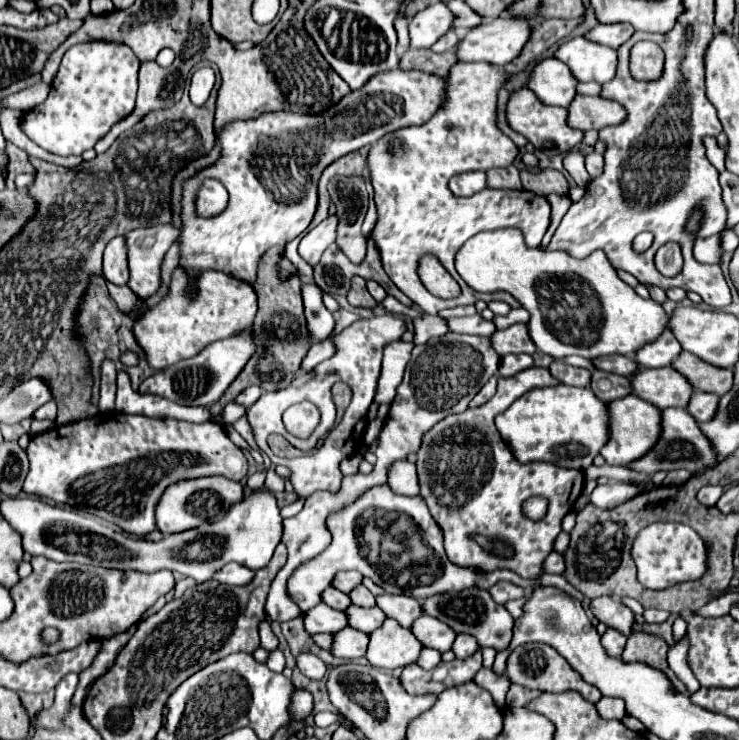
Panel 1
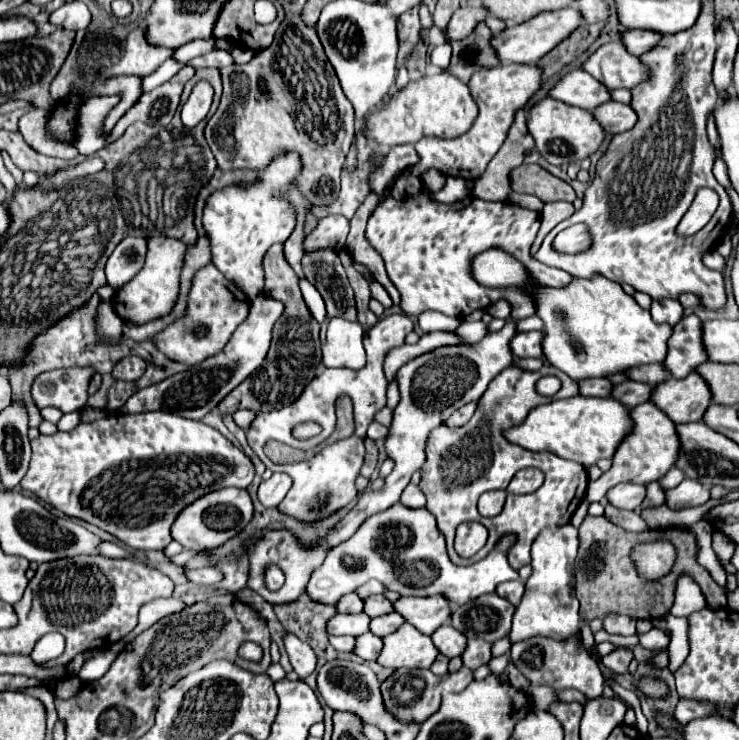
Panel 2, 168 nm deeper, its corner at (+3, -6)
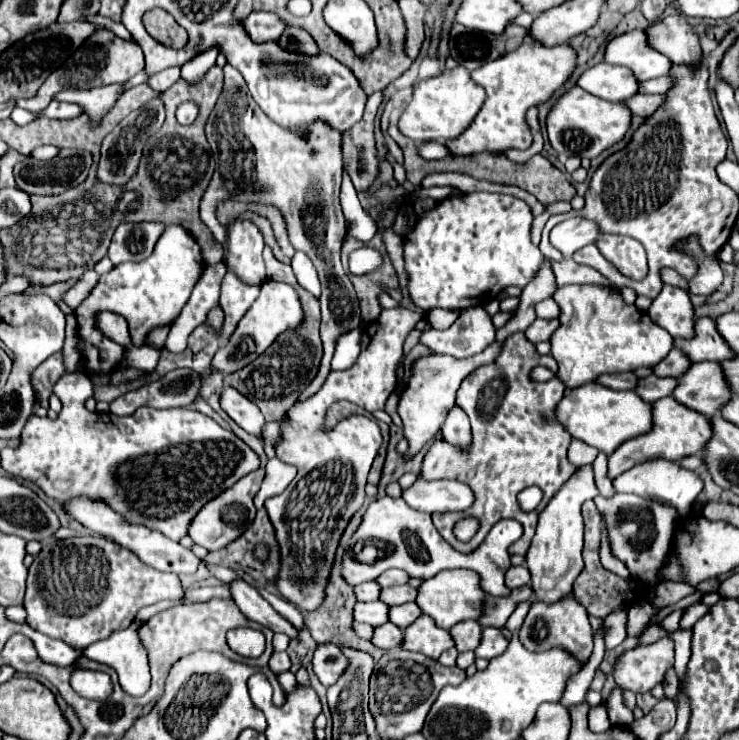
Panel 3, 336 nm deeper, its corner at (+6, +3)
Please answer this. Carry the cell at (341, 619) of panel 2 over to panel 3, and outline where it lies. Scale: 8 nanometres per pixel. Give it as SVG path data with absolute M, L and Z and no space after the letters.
M383 601L357 603L355 605L355 621L363 621L373 627L379 627L379 625L387 623L387 609L389 609L389 605Z

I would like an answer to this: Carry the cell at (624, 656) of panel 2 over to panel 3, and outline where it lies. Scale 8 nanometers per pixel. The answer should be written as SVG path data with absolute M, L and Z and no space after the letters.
M669 637L659 639L653 645L635 647L625 651L613 671L619 687L633 693L649 693L655 685L661 685L665 673L673 667L673 643Z

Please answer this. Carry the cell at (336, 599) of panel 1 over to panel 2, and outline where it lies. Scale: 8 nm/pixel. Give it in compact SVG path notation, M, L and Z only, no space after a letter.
M346 594L342 596L342 600L338 600L336 608L338 612L344 612L344 614L356 614L356 612L362 612L362 600L356 594Z

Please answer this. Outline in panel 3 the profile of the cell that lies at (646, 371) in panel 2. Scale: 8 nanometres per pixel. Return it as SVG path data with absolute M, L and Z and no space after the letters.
M673 347L669 351L669 355L659 365L653 367L653 371L655 371L657 377L675 377L675 379L679 379L691 365L693 365L691 359L687 359L687 355L681 349Z

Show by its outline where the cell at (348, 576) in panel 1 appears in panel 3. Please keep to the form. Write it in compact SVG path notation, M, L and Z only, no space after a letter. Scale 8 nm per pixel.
M389 569L389 571L385 571L383 575L379 575L379 579L377 579L377 583L379 583L381 587L403 585L403 583L407 583L407 581L409 581L409 575L407 575L405 571L399 571L399 569Z

